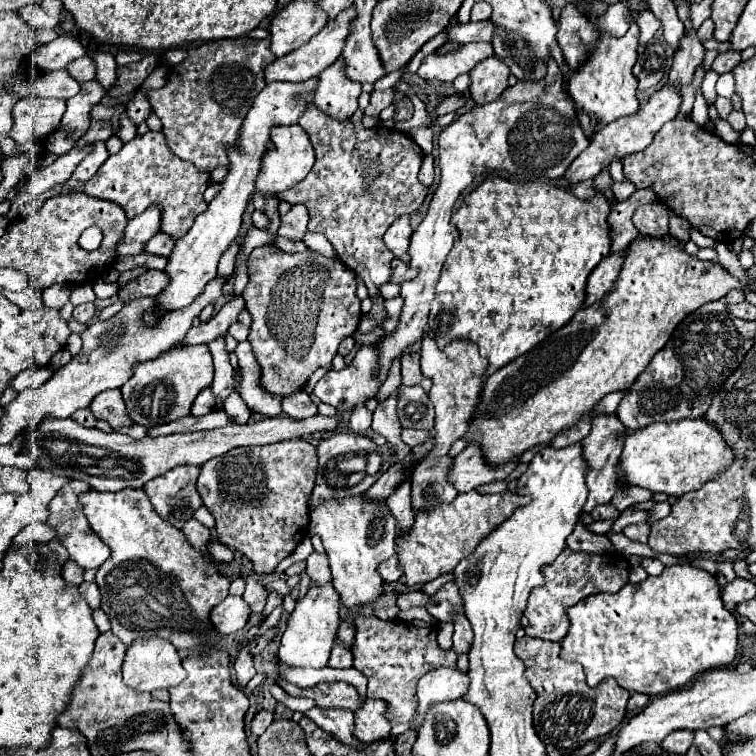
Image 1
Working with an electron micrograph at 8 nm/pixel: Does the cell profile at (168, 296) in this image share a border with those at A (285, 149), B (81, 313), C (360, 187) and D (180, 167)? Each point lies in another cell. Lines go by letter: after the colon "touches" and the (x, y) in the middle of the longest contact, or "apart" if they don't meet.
A: touches (265, 149)
B: apart
C: touches (303, 111)
D: touches (193, 221)

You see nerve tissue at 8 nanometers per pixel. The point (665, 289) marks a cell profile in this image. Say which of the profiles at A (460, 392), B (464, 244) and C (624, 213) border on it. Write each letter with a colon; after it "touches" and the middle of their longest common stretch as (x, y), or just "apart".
A: touches (477, 407)
B: touches (536, 344)
C: touches (629, 242)

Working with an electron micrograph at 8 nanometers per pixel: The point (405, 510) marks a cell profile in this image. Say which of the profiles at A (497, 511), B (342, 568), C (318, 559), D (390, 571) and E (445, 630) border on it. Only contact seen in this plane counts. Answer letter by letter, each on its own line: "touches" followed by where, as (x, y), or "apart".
A: touches (410, 526)
B: touches (393, 515)
C: apart
D: apart
E: apart

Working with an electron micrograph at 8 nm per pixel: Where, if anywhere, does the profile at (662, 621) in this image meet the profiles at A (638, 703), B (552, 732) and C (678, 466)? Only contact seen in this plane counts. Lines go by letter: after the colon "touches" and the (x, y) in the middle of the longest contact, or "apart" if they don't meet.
A: touches (642, 692)
B: touches (584, 672)
C: apart

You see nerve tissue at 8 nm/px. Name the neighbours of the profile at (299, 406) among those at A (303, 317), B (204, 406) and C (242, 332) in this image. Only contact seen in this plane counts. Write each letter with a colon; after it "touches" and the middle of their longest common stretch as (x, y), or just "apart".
A: touches (292, 392)
B: apart
C: apart

